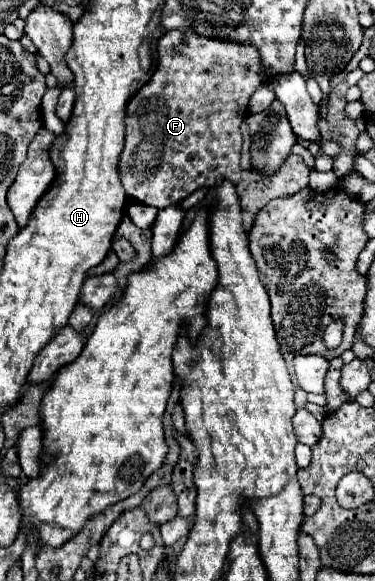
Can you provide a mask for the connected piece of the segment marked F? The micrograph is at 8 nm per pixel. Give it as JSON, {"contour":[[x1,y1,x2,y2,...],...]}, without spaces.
{"contour":[[172,31,162,35,158,41,158,63,154,75,126,105,126,137,118,163,118,175,126,195,144,205,164,209,180,203,196,189,218,185,222,179,238,183,242,177,240,123,248,113,250,95,264,83,258,73,260,57,250,45,208,39,190,31]]}

